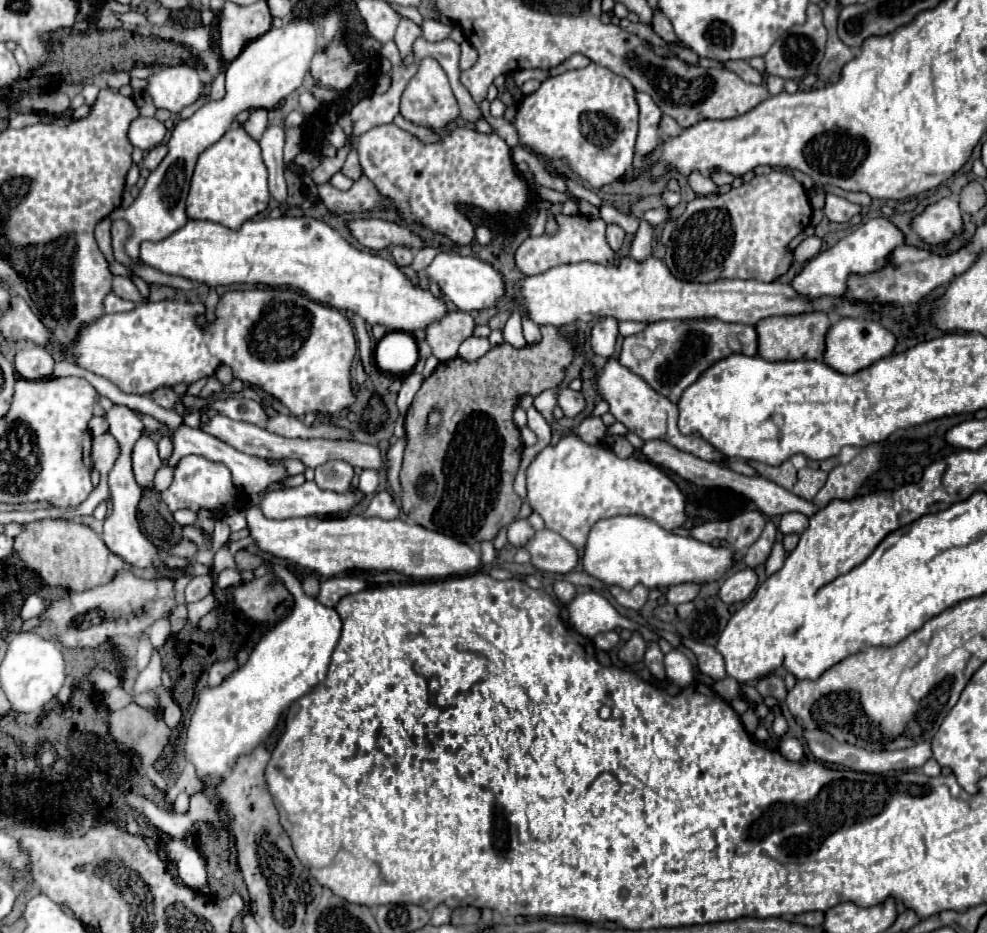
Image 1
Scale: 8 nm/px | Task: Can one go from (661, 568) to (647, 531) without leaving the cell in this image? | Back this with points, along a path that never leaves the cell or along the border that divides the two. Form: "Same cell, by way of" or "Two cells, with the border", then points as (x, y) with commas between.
Same cell, by way of (665, 568)

